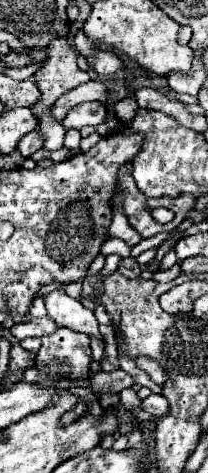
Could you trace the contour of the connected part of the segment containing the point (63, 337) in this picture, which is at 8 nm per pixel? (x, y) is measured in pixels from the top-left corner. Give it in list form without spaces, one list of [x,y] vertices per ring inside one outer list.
[[[58,327],[54,333],[42,337],[42,345],[36,353],[36,367],[44,369],[50,363],[60,363],[68,367],[68,379],[88,379],[90,377],[90,339],[84,333]]]

